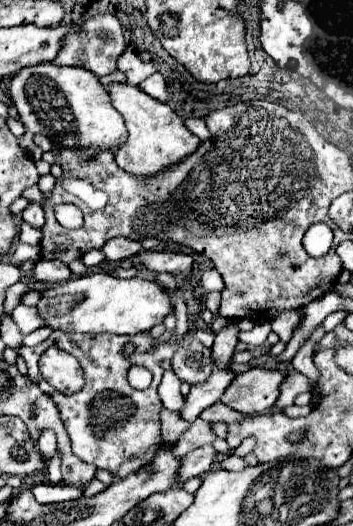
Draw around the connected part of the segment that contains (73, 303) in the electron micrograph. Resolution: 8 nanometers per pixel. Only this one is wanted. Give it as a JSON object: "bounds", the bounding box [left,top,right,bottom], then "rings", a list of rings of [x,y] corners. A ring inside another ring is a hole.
{"bounds":[37,273,173,335],"rings":[[[89,273],[67,283],[55,283],[45,291],[53,291],[45,303],[37,303],[39,317],[53,331],[63,333],[117,333],[133,335],[161,323],[173,309],[171,297],[155,281],[147,279],[119,279],[109,273]]]}

